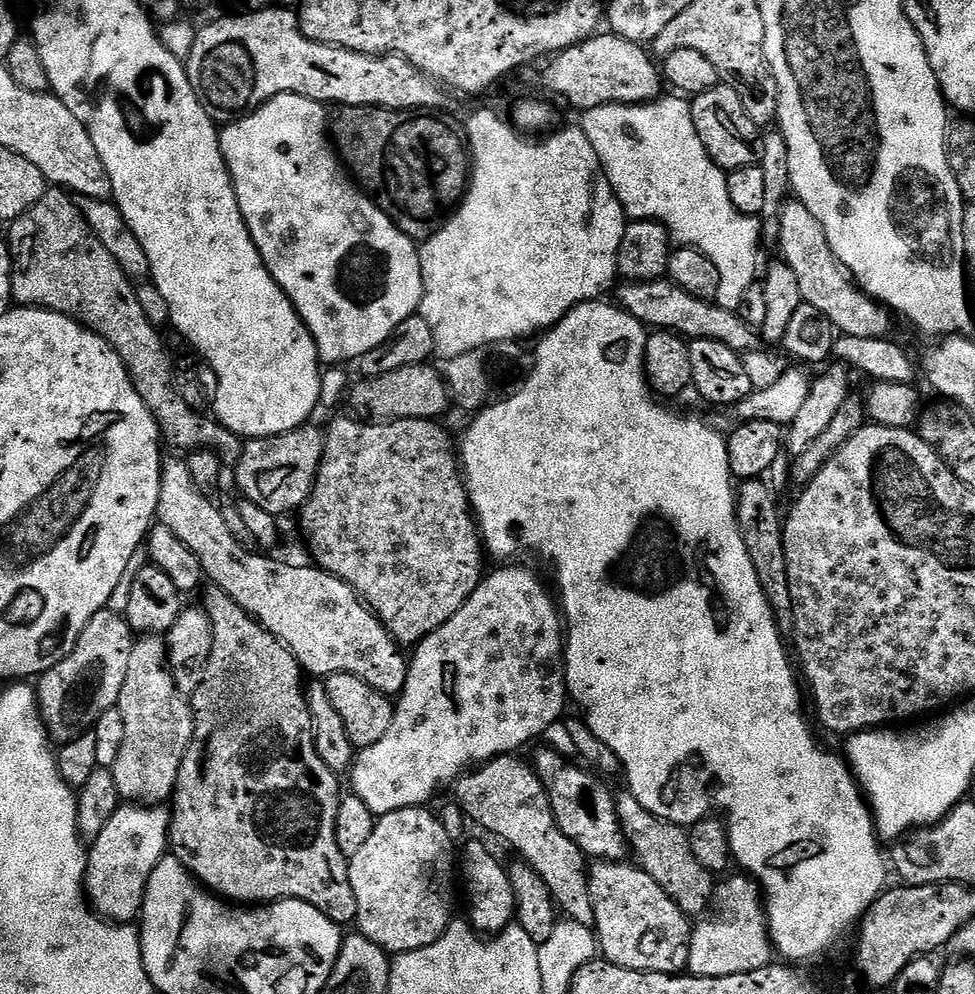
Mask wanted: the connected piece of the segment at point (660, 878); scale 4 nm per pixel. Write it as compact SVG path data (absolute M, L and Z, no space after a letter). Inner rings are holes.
M629 791L616 798L616 815L623 830L625 843L643 869L689 918L700 918L709 911L714 900L714 876L707 872L691 852L689 833L681 825L659 820L645 810ZM708 908L708 910L707 910ZM696 916L696 917L695 917Z

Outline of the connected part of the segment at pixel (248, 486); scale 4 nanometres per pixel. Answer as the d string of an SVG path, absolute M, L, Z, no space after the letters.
M312 427L296 428L284 436L248 440L234 470L236 484L240 487L239 495L277 518L283 517L283 512L295 513L303 508L312 496L324 453L324 432Z

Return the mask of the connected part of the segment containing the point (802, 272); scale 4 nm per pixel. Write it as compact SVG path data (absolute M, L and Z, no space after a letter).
M785 203L780 212L778 246L784 255L781 256L783 263L788 264L798 278L798 290L804 303L814 306L814 310L825 316L837 333L870 339L883 337L887 333L884 331L888 328L889 313L871 296L867 296L852 279L834 250L830 250L830 242L826 238L826 230L822 230L822 222L818 222L818 218L814 218L814 214L810 214L804 204Z

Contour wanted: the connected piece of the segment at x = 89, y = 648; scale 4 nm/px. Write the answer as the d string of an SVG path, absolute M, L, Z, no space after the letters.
M111 610L94 614L82 630L76 649L62 662L39 677L36 700L44 729L57 745L69 744L74 738L95 729L98 718L120 703L126 669L130 667L130 650L134 643L132 627L123 615Z

